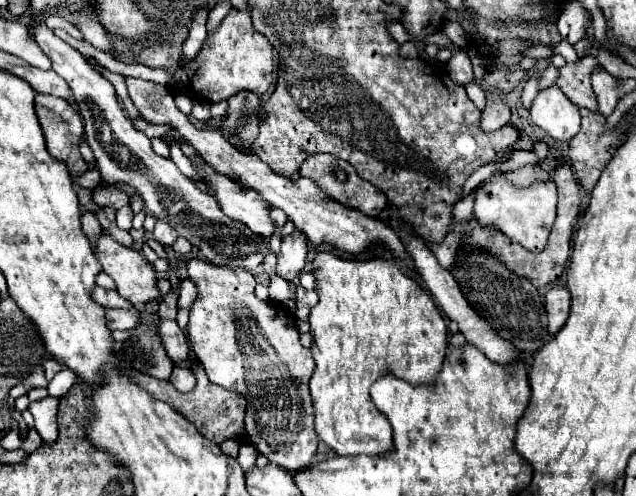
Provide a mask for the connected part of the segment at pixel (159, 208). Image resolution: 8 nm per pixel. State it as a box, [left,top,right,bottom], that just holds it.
[36,19,270,271]

